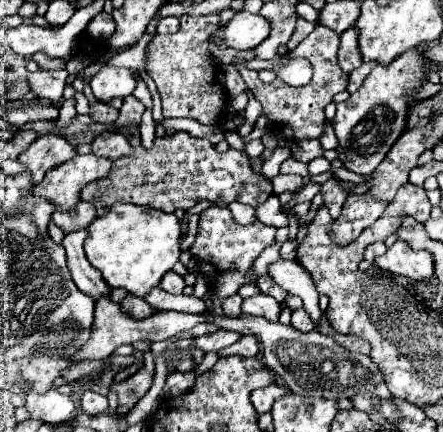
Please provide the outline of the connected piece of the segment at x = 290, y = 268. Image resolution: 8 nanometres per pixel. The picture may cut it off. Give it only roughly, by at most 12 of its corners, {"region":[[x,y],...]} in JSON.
{"region":[[280,259],[270,277],[298,295],[318,327],[324,311],[310,273],[298,261]]}

